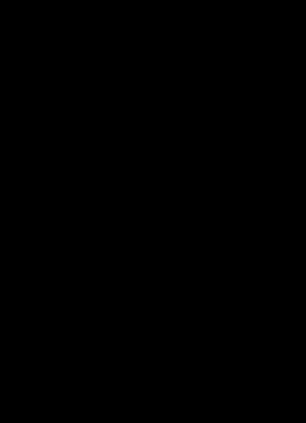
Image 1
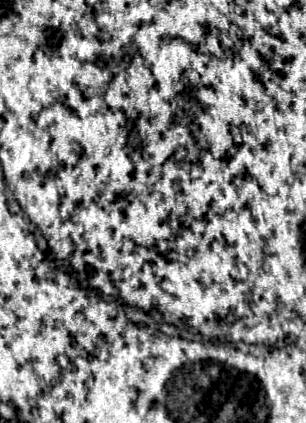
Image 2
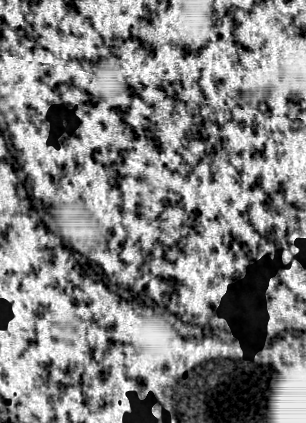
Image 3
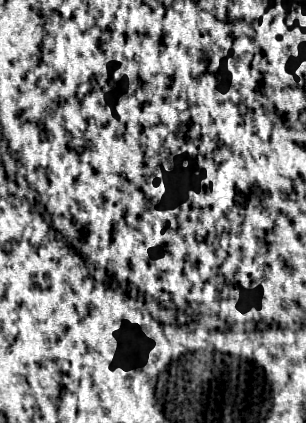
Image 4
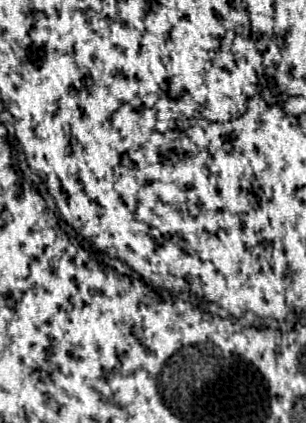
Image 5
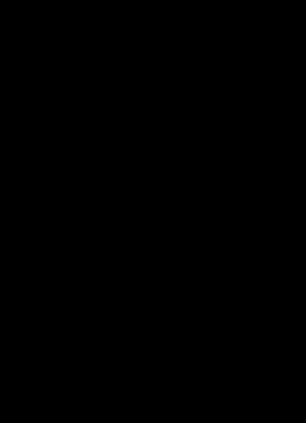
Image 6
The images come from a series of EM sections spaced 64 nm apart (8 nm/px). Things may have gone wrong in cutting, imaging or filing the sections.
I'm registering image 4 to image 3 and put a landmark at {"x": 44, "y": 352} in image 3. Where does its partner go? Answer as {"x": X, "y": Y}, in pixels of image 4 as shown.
{"x": 28, "y": 350}

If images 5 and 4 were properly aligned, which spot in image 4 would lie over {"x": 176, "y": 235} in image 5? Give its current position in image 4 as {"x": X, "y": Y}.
{"x": 176, "y": 239}

